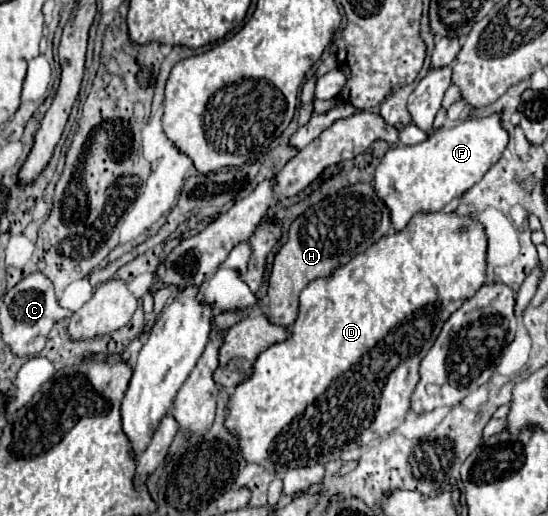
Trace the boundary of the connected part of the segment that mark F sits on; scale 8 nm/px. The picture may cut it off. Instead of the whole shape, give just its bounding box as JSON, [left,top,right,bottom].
[374,114,508,230]

